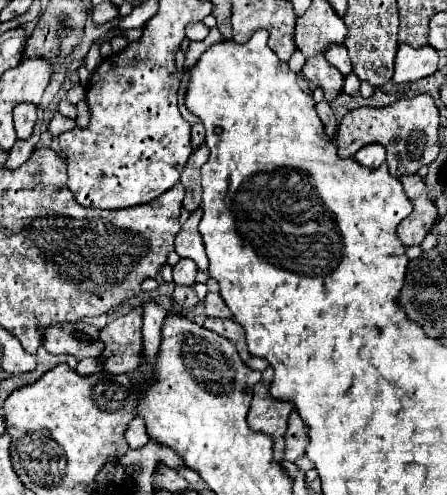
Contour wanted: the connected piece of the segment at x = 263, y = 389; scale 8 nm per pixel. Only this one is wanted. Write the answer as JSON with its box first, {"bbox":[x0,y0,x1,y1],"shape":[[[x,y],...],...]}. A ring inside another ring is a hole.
{"bbox":[248,366,292,462],"shape":[[[268,366],[262,372],[262,380],[254,386],[254,398],[248,412],[248,426],[272,438],[274,460],[280,462],[284,458],[284,432],[292,404],[284,400],[274,400],[270,396],[270,382],[272,382],[272,368]]]}

